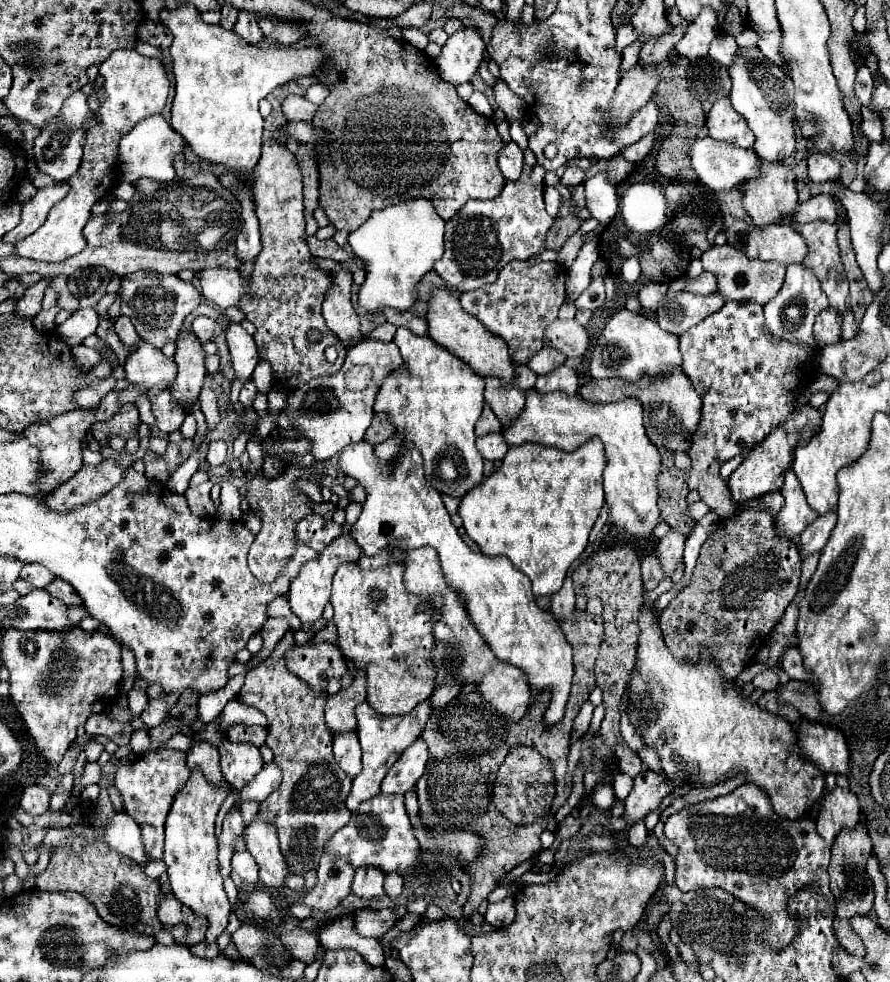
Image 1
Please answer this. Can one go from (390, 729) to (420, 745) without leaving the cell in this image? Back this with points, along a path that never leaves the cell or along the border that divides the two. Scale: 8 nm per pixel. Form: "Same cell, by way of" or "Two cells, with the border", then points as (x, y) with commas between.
Two cells, with the border (382, 792), (381, 783), (389, 769), (399, 759), (401, 753), (421, 736)

